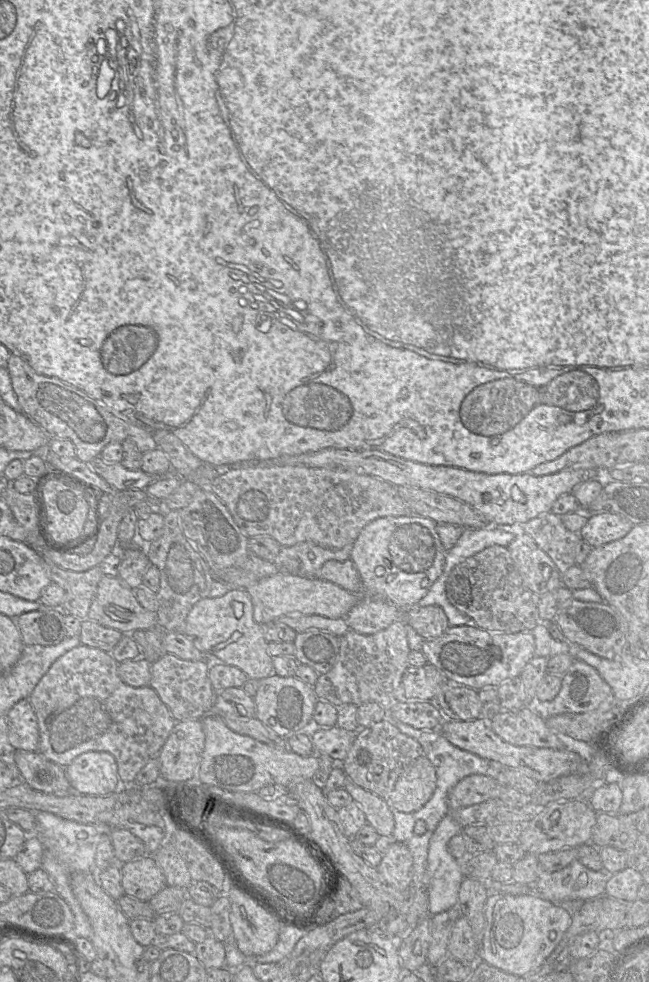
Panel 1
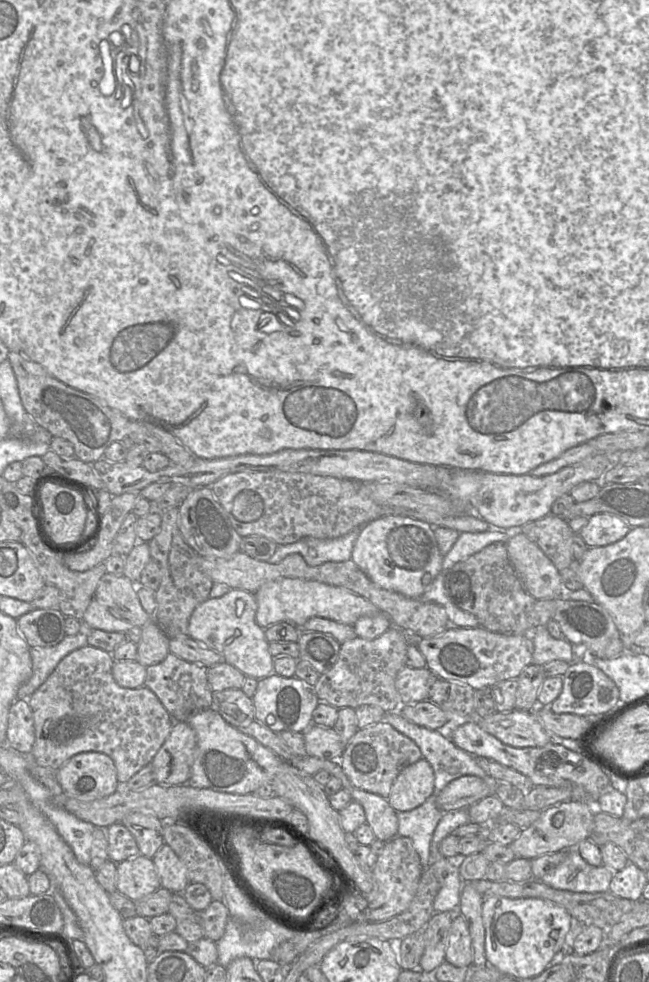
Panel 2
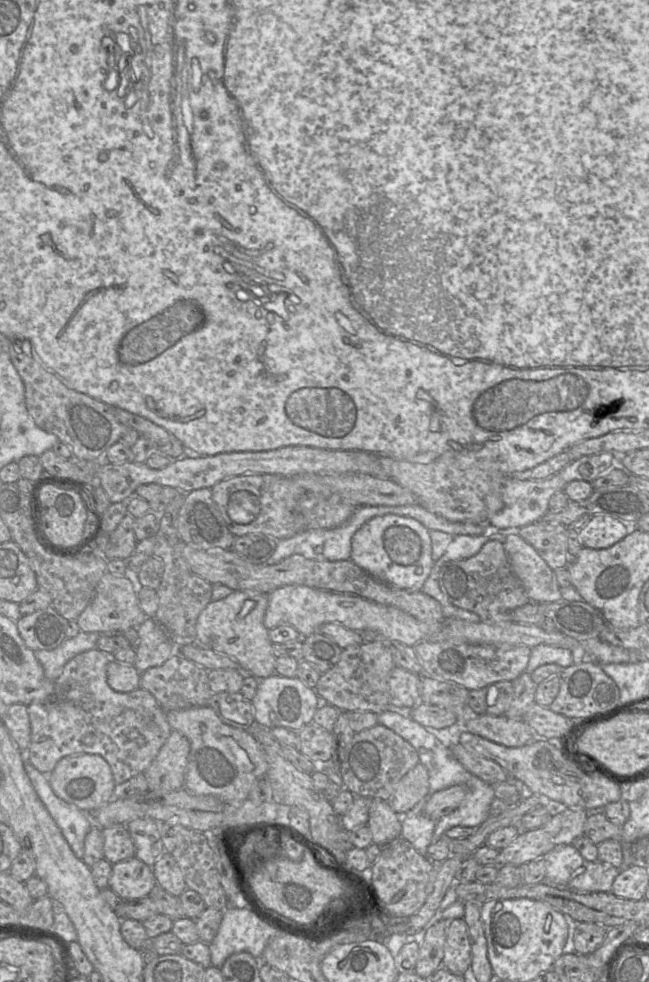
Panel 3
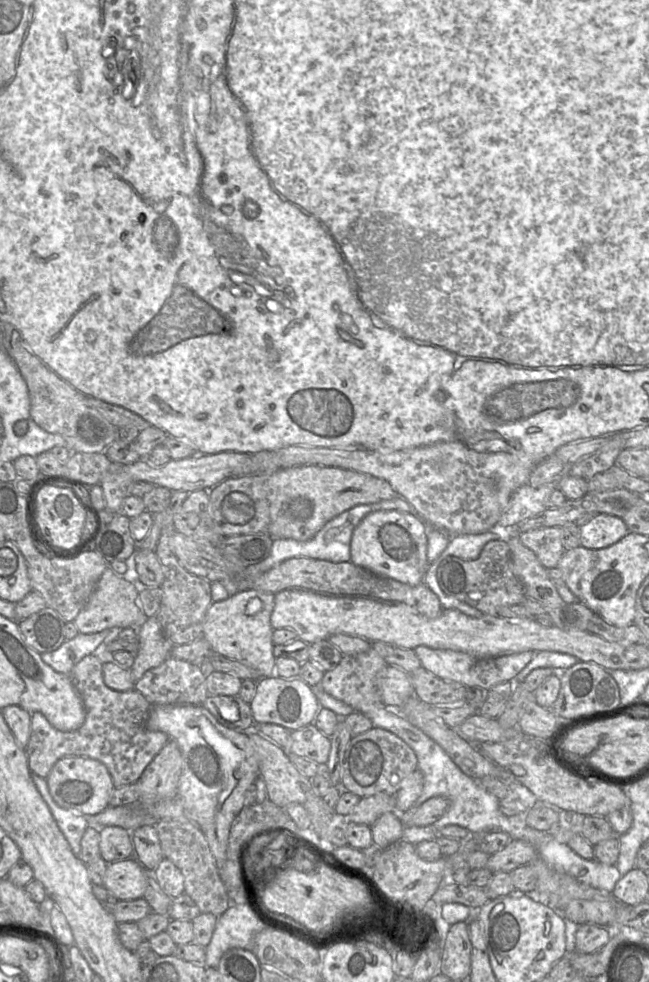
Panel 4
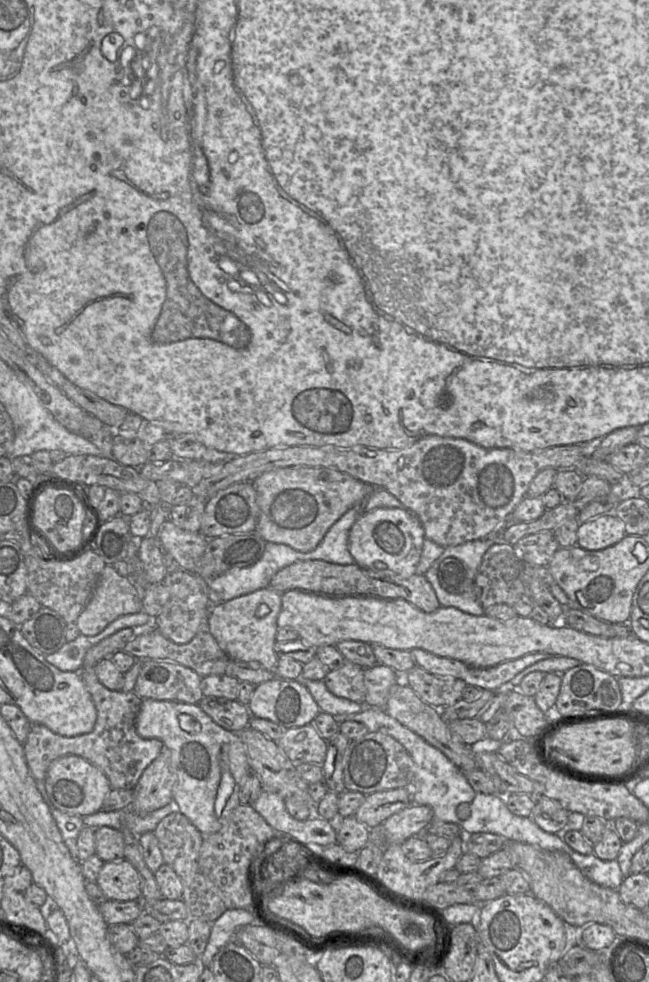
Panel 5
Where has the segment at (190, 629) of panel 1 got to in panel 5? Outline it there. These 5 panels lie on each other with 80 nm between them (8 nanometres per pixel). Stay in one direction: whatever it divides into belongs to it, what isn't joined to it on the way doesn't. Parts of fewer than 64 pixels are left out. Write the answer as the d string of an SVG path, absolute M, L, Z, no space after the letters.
M268 586L211 606L209 630L231 660L256 662L267 670L275 671L278 657L273 648L279 629L277 618L281 610L281 595Z

